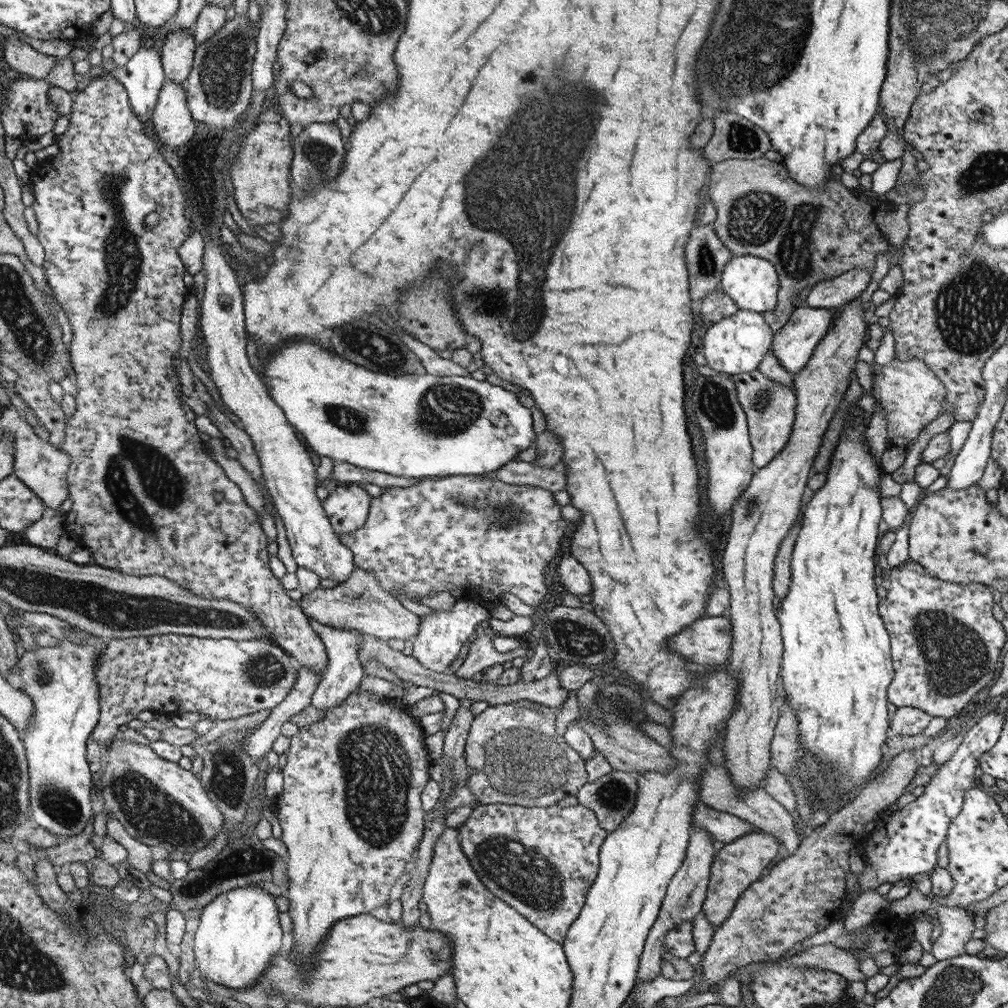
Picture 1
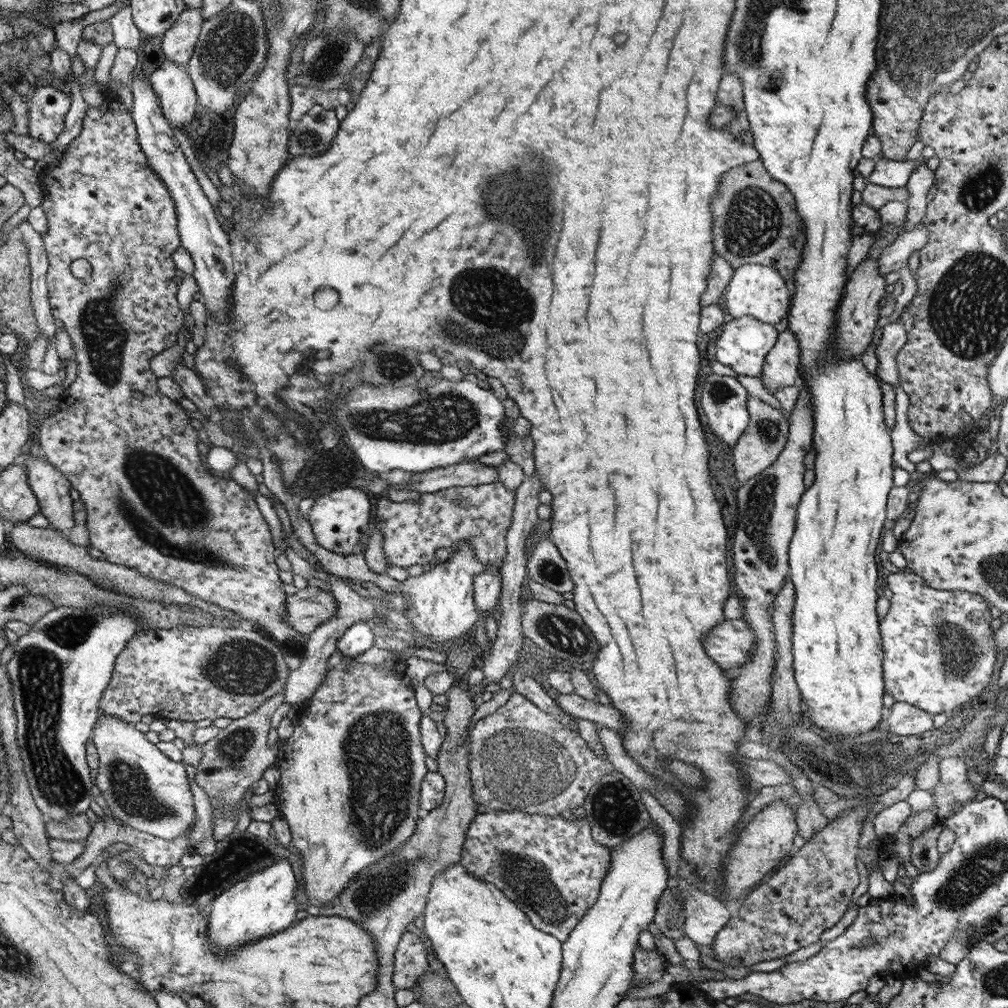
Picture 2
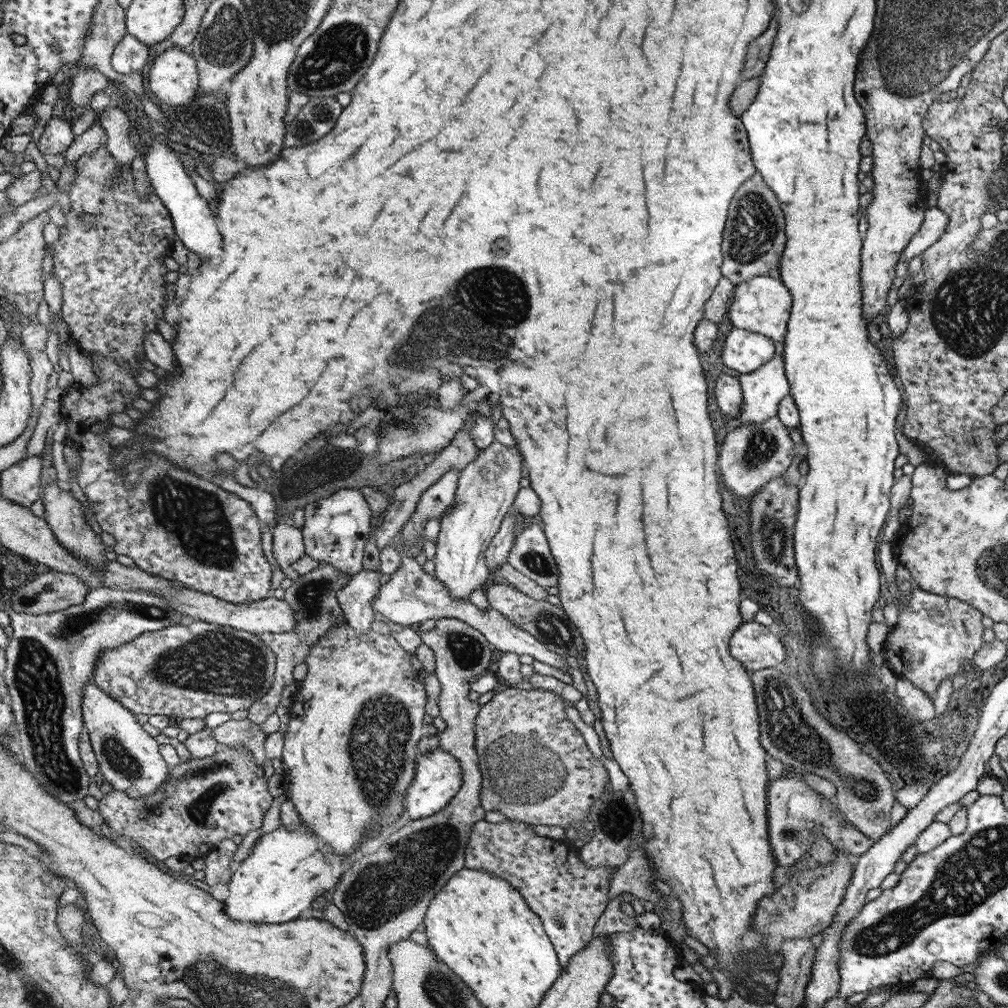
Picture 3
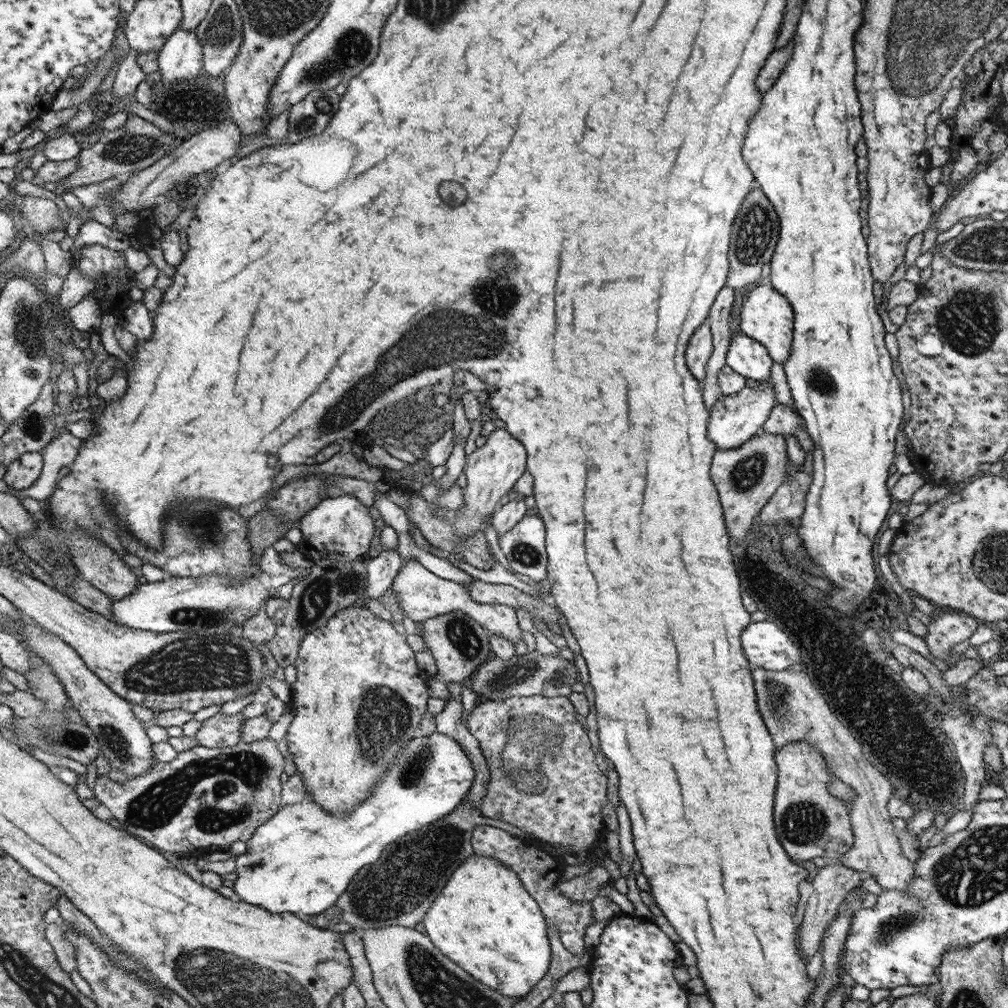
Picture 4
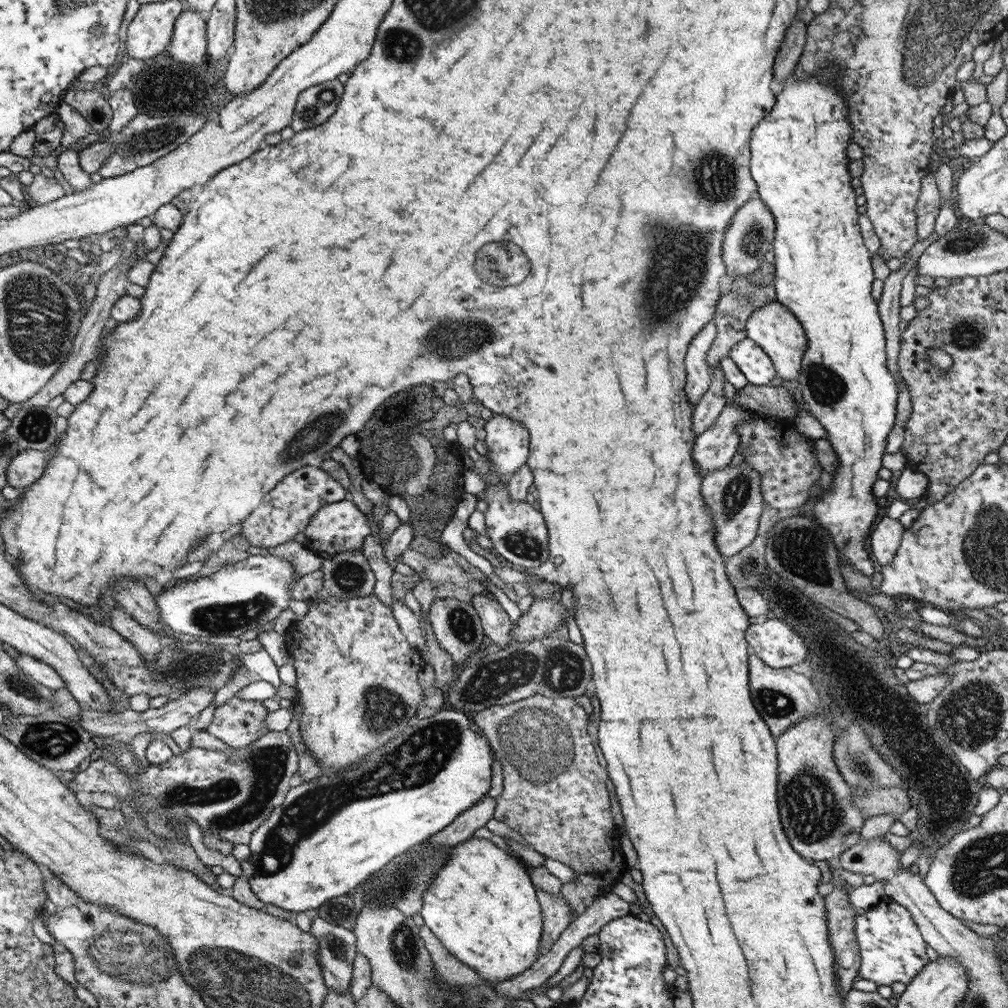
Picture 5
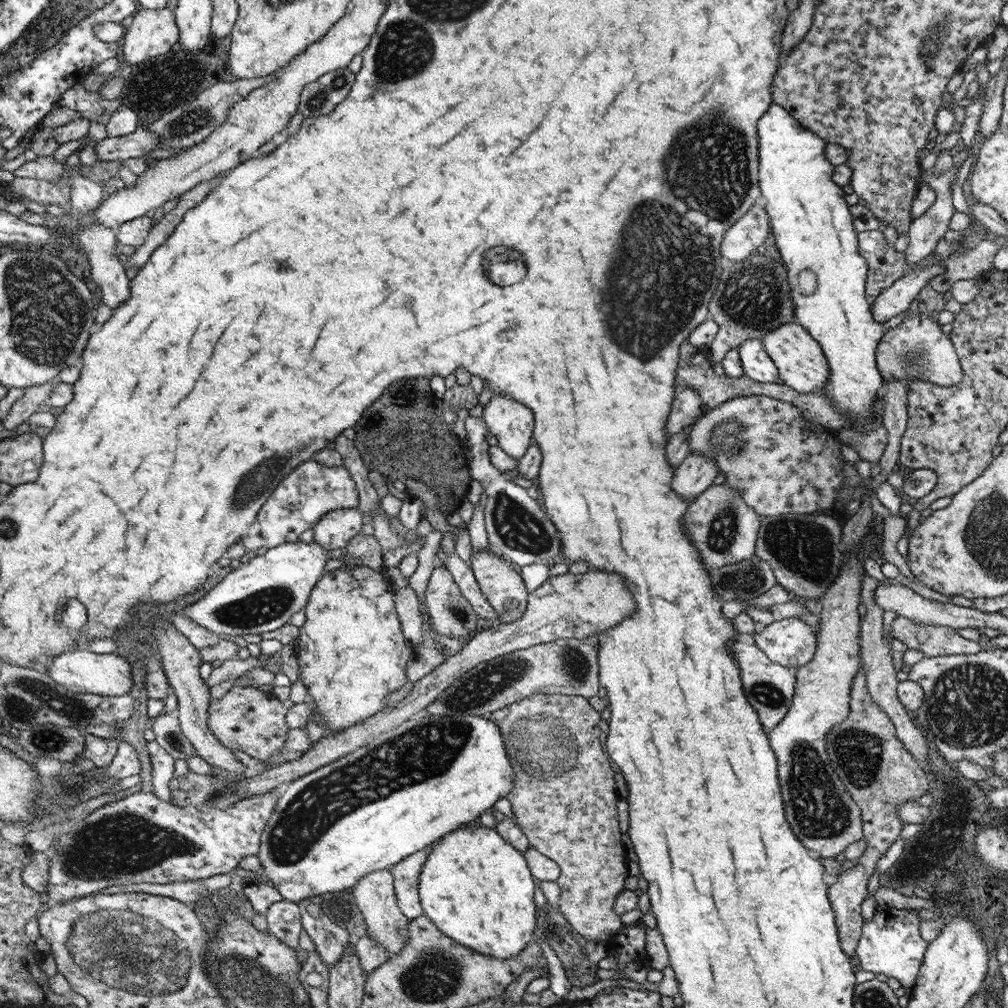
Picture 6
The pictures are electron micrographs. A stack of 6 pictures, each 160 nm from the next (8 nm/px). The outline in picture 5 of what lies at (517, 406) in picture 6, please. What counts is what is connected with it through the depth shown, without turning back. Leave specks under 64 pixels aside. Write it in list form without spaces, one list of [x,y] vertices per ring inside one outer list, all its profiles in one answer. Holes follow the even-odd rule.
[[[493,414],[485,423],[487,452],[483,453],[494,464],[493,474],[507,479],[529,457],[529,432],[522,423],[506,415]]]

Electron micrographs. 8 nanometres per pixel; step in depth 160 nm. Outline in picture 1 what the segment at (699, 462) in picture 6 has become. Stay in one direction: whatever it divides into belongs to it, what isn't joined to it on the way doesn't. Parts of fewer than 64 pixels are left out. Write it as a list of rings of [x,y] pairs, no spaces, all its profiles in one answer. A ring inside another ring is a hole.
[[[798,306],[792,311],[786,324],[773,335],[771,349],[780,364],[791,374],[795,375],[802,370],[810,360],[815,346],[822,340],[822,337],[834,325],[833,320],[839,311],[838,308],[812,308],[808,306]]]

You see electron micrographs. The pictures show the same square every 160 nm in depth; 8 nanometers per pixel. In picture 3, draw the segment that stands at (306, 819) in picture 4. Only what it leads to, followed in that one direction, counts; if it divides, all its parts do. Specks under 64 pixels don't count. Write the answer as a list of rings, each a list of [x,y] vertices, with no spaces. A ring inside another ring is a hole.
[[[442,747],[434,748],[434,750],[422,755],[417,760],[416,776],[412,786],[408,788],[408,794],[406,794],[405,814],[398,822],[405,823],[408,820],[418,820],[436,815],[437,812],[448,806],[457,792],[461,790],[464,776],[465,773],[457,757],[452,756]],[[302,824],[298,828],[298,830],[288,830],[286,826],[280,825],[276,830],[273,830],[270,833],[263,834],[257,841],[256,844],[251,849],[251,852],[247,858],[245,858],[236,869],[232,871],[230,883],[228,884],[228,898],[225,899],[225,911],[231,919],[239,920],[242,922],[251,922],[251,923],[266,923],[266,924],[282,924],[289,923],[294,918],[298,918],[298,914],[300,912],[304,912],[304,910],[308,910],[311,907],[312,902],[314,902],[314,898],[318,898],[318,896],[323,896],[327,894],[327,892],[333,892],[333,889],[341,883],[342,876],[344,875],[344,870],[346,870],[347,865],[351,864],[353,858],[345,855],[344,853],[339,853],[337,849],[333,849],[330,845],[319,836],[316,836],[315,832],[312,832],[306,825]]]

